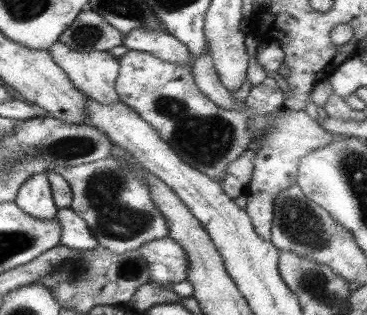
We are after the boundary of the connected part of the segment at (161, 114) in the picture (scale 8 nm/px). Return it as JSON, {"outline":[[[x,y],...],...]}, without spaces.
{"outline":[[[126,50],[118,58],[118,74],[114,90],[118,101],[136,111],[158,137],[174,150],[180,161],[198,172],[220,182],[226,165],[246,152],[251,144],[252,115],[264,115],[282,105],[284,95],[276,81],[266,75],[258,85],[252,85],[245,99],[246,111],[224,110],[210,102],[193,81],[191,66],[164,62],[152,54]]]}

